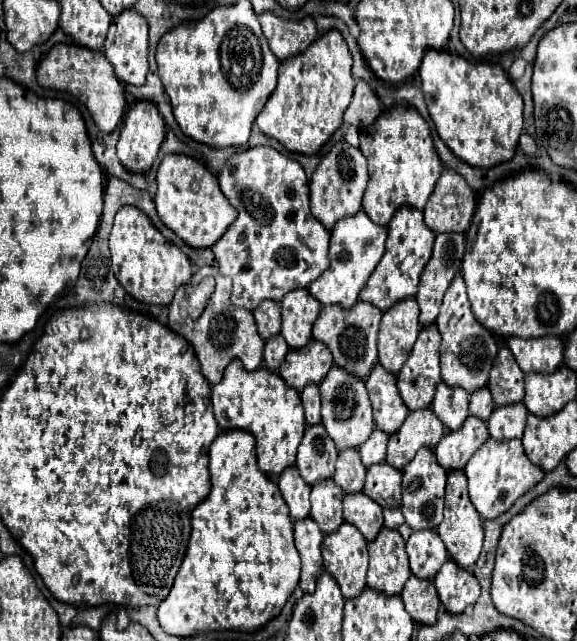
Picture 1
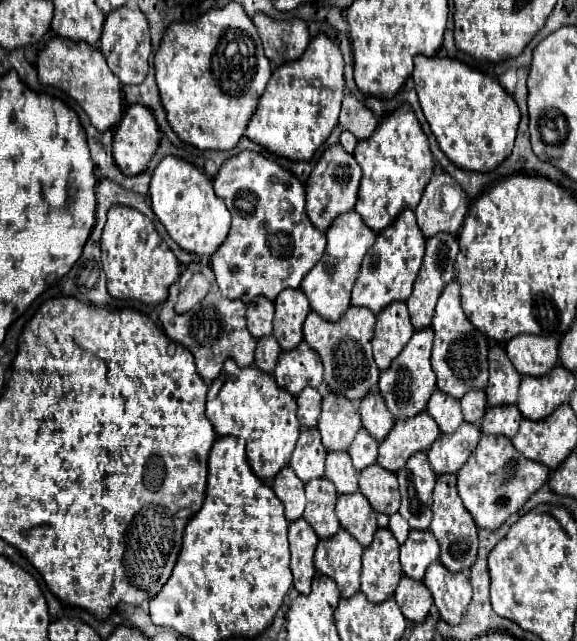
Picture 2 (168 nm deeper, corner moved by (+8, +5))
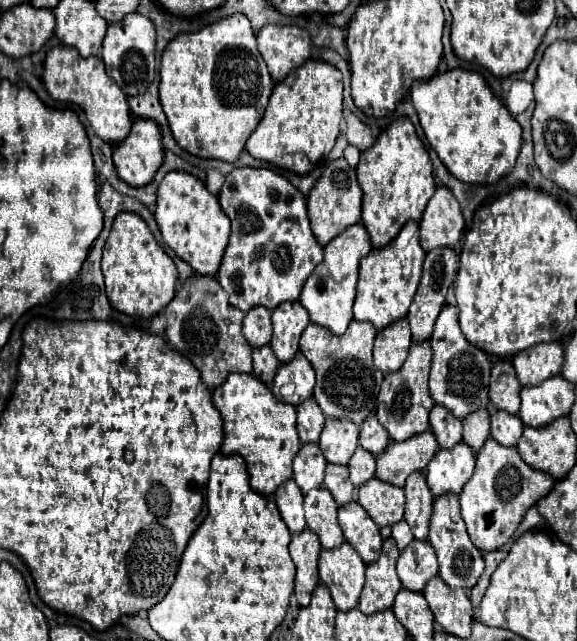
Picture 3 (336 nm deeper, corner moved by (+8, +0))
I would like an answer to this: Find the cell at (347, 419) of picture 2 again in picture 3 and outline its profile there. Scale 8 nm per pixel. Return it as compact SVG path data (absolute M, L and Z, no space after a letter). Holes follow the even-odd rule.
M326 419L318 445L328 463L348 465L358 447L358 427L348 419Z

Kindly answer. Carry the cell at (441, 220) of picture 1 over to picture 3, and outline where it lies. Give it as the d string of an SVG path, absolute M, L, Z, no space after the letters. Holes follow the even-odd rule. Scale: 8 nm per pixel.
M438 187L420 219L420 245L424 251L454 247L464 231L462 209L448 187Z

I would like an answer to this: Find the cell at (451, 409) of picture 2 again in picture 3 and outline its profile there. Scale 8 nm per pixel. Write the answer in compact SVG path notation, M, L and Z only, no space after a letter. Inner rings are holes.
M434 405L430 411L430 429L434 431L438 445L444 449L452 449L462 441L462 421L456 419L446 407Z

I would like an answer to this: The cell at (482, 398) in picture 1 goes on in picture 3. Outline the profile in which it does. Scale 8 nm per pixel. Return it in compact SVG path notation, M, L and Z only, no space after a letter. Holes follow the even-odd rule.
M478 409L464 417L464 443L468 443L474 453L480 451L488 437L490 437L488 409Z

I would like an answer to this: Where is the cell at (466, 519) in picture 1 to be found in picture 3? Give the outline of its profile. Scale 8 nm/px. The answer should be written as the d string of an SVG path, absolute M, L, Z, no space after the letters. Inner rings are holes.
M444 493L434 499L432 507L432 517L430 517L430 533L428 541L436 549L438 563L440 563L440 577L450 585L450 587L462 587L470 589L476 585L478 577L484 571L484 559L482 551L472 543L466 525L460 515L460 505L458 505L458 495L454 493Z

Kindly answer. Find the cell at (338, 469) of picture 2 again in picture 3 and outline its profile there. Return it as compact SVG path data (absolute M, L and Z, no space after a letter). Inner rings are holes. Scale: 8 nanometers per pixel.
M334 463L326 465L324 487L332 493L332 497L336 499L338 505L354 501L354 485L348 477L348 467L344 467L344 465L334 465Z

